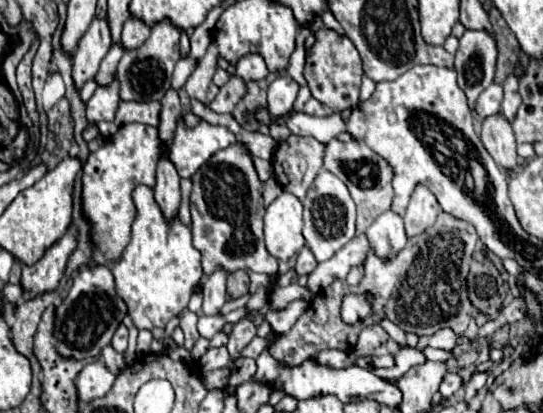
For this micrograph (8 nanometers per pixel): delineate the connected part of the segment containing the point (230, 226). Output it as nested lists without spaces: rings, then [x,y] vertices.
[[[233,143],[213,153],[211,159],[191,177],[191,181],[191,233],[195,249],[199,253],[203,249],[205,275],[211,275],[215,269],[223,269],[227,273],[235,269],[277,273],[277,259],[267,253],[263,241],[263,183],[257,177],[251,153],[239,143]]]

